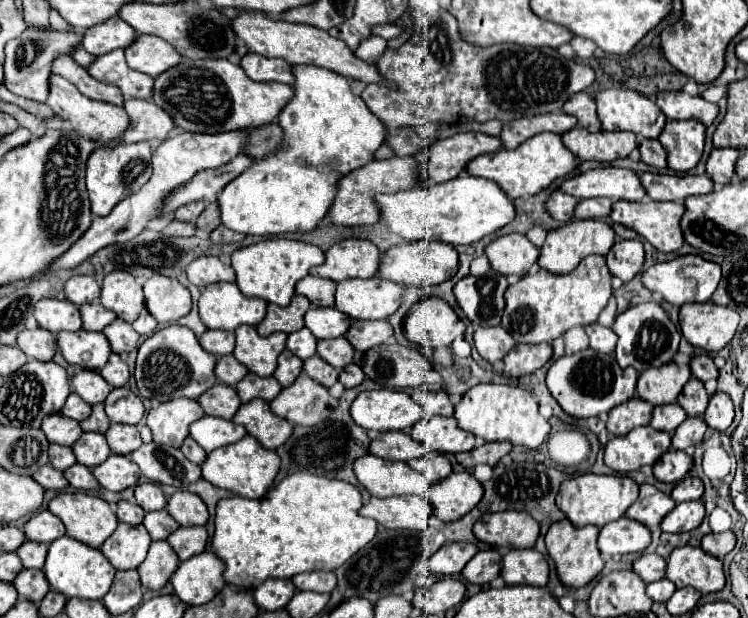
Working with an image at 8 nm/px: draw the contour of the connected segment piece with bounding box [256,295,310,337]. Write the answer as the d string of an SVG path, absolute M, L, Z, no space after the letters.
M294 295L288 307L278 307L268 303L266 317L262 319L262 323L258 323L256 331L262 337L268 337L276 331L294 333L304 327L304 313L308 311L308 307L310 307L310 301L304 295Z

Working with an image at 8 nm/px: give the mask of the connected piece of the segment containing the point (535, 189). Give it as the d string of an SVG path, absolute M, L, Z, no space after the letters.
M540 133L518 149L500 149L496 153L482 155L468 165L468 173L474 177L486 177L496 181L512 199L518 197L532 197L554 183L558 177L570 175L578 167L578 157L568 151L562 143L562 137L556 133Z

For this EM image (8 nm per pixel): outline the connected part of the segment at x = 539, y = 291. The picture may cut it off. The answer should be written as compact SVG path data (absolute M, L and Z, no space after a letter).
M588 255L572 273L566 275L552 275L540 269L538 273L526 275L516 285L506 289L502 327L514 337L516 343L550 343L572 327L594 323L612 297L610 283L612 275L600 255Z

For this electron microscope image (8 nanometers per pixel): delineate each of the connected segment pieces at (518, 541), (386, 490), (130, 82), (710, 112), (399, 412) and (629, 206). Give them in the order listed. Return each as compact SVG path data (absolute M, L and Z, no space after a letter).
M522 511L486 513L474 523L474 537L492 547L528 549L534 547L538 533L538 523Z
M364 455L354 461L354 473L358 481L374 497L396 497L396 495L424 495L430 481L412 469L404 461L386 461L382 457Z
M122 49L96 57L96 61L88 67L88 73L102 83L116 85L124 93L124 97L150 99L150 95L152 95L154 79L150 75L130 69L126 65Z
M684 91L678 93L660 93L656 97L658 107L668 119L696 119L704 125L712 125L718 117L718 105L702 97L690 97Z
M378 389L362 391L354 399L350 413L366 431L402 431L422 419L424 409L402 391Z
M646 199L642 203L616 201L614 209L610 213L610 219L628 227L628 229L634 229L660 253L674 253L684 245L684 235L682 235L682 227L680 227L680 219L684 215L684 209L686 207L682 203L658 203L652 199Z

